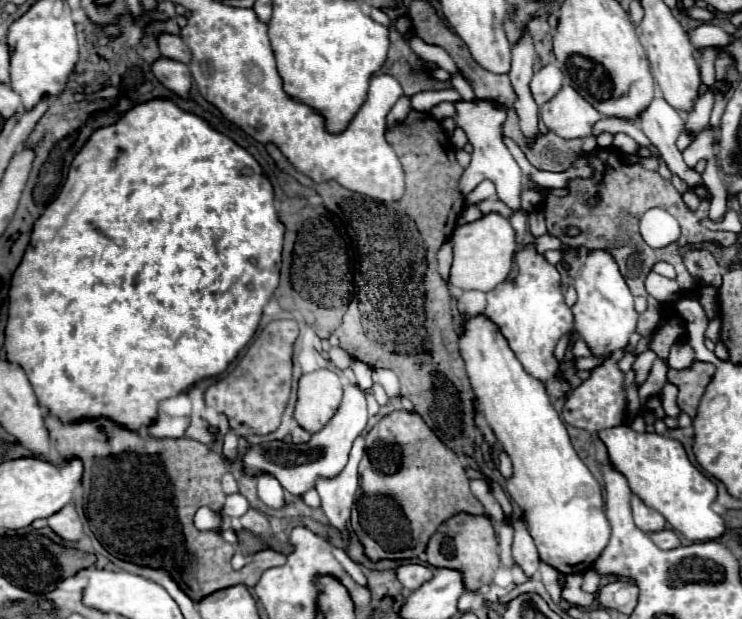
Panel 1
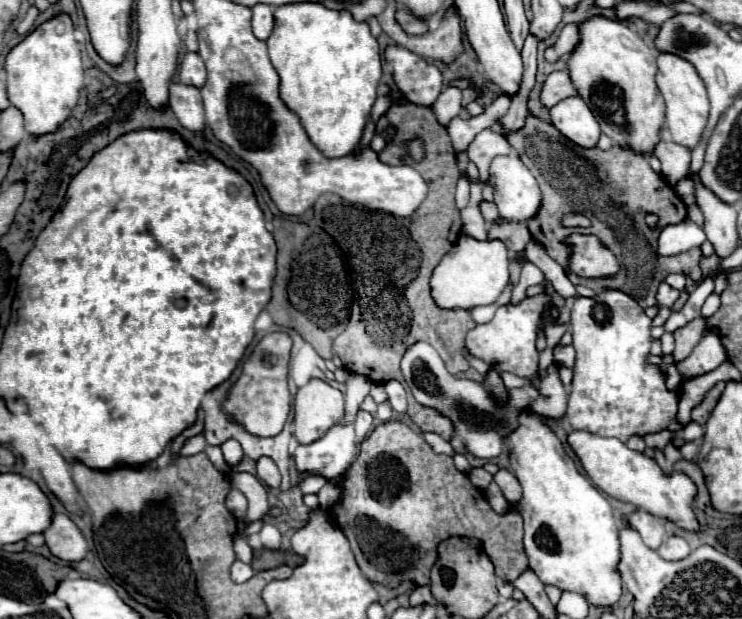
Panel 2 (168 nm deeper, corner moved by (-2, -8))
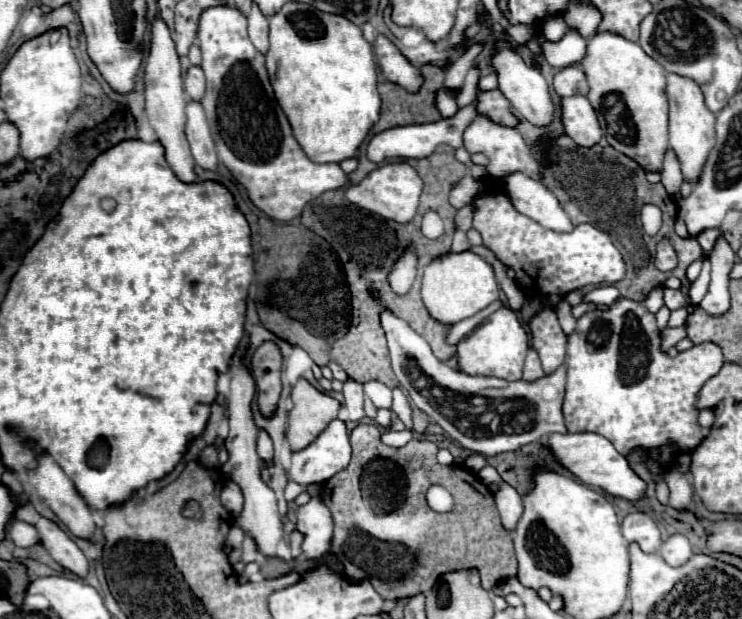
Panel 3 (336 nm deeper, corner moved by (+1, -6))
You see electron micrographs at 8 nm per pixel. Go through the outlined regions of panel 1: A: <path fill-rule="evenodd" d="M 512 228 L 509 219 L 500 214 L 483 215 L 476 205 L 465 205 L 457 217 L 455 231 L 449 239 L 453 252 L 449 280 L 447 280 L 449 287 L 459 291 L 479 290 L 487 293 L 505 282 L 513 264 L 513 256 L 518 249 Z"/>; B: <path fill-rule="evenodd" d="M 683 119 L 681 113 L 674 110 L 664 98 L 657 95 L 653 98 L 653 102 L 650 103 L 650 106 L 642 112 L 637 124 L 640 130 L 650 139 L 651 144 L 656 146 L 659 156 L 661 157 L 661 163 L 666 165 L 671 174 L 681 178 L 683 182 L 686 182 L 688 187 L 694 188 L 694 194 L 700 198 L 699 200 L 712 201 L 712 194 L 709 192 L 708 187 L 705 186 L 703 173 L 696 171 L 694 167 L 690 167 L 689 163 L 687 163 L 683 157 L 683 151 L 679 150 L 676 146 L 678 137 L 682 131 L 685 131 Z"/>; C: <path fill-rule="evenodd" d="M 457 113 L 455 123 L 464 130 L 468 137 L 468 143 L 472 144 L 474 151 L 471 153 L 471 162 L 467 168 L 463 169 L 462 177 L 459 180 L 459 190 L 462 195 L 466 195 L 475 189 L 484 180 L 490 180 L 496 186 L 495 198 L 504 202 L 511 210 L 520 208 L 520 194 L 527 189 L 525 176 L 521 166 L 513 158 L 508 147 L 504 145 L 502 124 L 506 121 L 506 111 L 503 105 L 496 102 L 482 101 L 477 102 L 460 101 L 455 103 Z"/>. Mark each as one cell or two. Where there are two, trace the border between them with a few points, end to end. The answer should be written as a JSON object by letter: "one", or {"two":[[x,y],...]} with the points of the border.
{"A":{"two":[[483,215],[477,219],[456,225]]},"B":"one","C":"one"}

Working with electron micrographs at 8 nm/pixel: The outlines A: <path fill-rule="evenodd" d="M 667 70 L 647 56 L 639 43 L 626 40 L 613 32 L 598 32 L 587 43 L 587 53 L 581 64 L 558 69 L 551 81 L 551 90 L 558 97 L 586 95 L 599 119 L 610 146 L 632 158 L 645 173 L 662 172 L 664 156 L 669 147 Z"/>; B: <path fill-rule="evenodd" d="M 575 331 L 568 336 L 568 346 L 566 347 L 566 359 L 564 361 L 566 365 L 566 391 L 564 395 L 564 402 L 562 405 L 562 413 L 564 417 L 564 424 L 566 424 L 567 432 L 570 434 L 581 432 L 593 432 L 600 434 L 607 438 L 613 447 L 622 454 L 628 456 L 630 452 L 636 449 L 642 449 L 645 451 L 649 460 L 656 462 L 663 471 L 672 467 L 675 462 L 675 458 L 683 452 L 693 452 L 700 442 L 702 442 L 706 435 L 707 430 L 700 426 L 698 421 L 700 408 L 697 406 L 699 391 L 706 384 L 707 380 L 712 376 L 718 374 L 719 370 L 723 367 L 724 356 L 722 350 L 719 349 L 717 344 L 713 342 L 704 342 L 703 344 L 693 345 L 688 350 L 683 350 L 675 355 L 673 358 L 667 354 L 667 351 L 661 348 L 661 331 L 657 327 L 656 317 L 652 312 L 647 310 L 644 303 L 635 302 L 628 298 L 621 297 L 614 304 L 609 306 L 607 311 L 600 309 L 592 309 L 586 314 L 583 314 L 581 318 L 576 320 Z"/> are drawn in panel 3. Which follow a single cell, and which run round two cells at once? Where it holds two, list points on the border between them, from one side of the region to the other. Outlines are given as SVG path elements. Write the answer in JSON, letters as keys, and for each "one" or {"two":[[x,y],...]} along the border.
{"A":{"two":[[581,64],[588,83],[586,94]]},"B":"one"}

